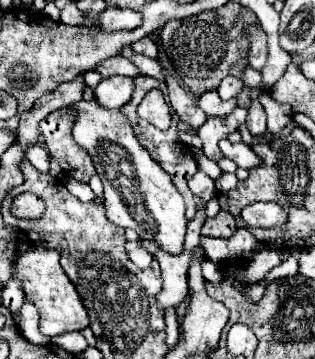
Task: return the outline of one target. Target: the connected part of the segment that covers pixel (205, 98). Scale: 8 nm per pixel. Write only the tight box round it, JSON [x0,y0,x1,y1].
[198,90,236,116]

